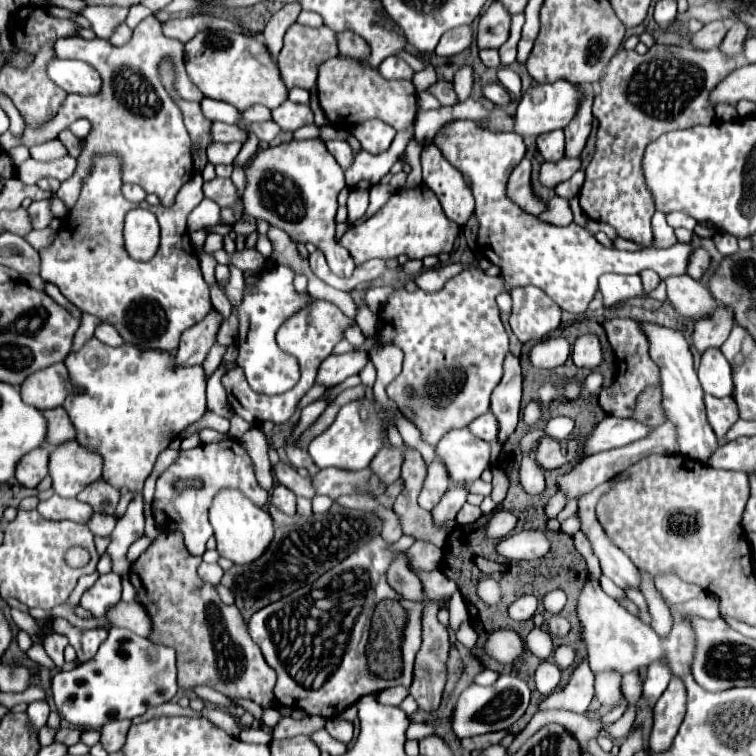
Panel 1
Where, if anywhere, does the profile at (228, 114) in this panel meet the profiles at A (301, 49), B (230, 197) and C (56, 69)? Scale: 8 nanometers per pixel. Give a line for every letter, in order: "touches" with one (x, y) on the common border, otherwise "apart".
A: apart
B: apart
C: apart

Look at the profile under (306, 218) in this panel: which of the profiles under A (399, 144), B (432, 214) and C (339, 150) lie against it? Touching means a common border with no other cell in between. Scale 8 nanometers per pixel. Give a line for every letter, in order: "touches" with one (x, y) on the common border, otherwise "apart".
A: touches (344, 177)
B: touches (348, 251)
C: touches (333, 155)

